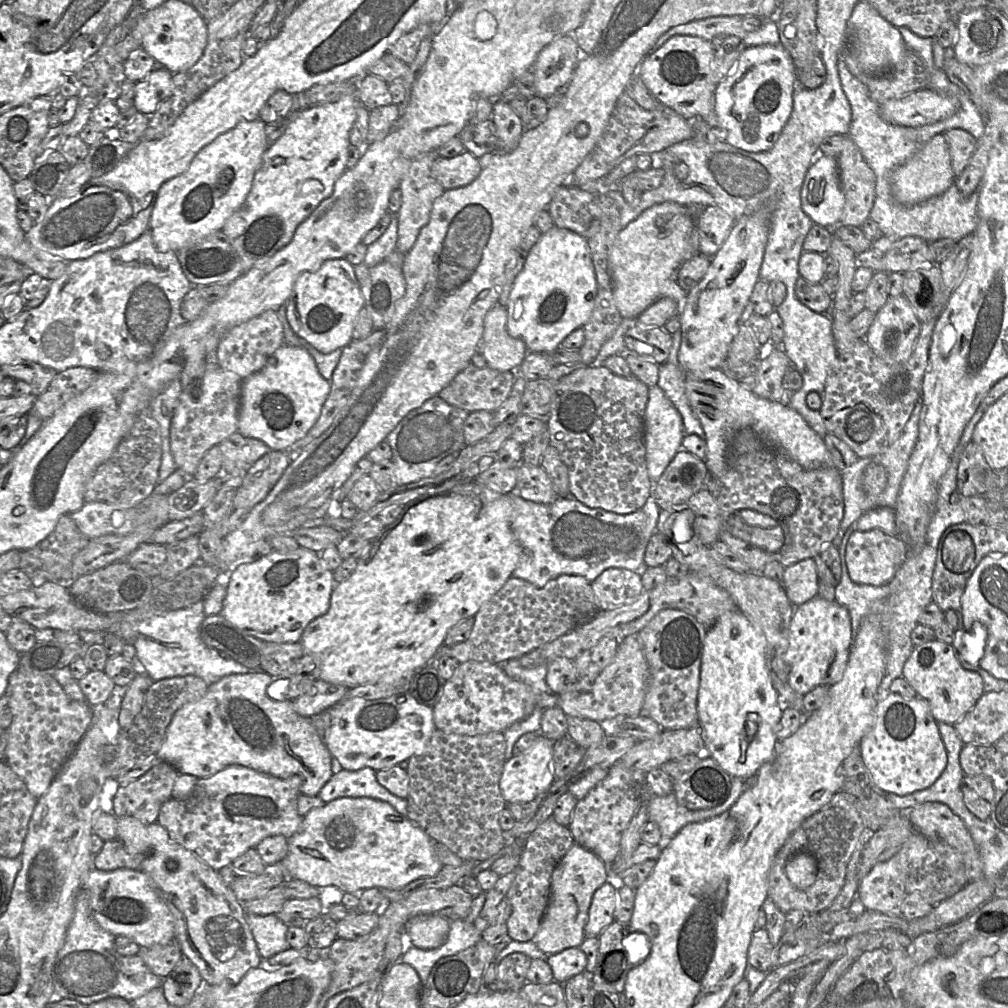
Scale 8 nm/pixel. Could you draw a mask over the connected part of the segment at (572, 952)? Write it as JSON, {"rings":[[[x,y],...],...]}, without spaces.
{"rings":[[[571,947],[547,956],[547,962],[552,969],[554,980],[564,984],[586,970],[587,957],[580,947]]]}

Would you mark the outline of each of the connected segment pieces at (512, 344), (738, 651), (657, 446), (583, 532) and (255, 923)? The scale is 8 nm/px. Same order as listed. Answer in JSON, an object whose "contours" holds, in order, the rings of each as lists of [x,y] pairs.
{"contours":[[[[498,301],[484,317],[482,342],[486,364],[492,369],[511,370],[527,354],[525,342],[507,332],[507,309]]],[[[741,611],[727,612],[720,616],[717,622],[711,628],[707,629],[705,636],[697,701],[698,722],[702,728],[702,736],[708,756],[720,765],[731,777],[746,779],[756,775],[759,768],[764,763],[771,761],[776,754],[776,745],[778,741],[776,731],[779,726],[784,707],[779,701],[778,693],[773,686],[772,678],[767,668],[766,647],[767,641],[763,633],[760,630],[757,630]]],[[[656,384],[648,388],[648,402],[644,415],[644,441],[646,448],[647,473],[656,482],[666,467],[682,448],[681,442],[686,435],[682,417],[664,391]]],[[[516,491],[507,495],[513,509],[511,529],[522,549],[512,577],[543,587],[560,575],[579,575],[591,583],[609,568],[627,569],[640,575],[644,572],[645,549],[656,532],[657,521],[650,519],[642,509],[629,514],[618,514],[602,508],[590,508],[573,497],[559,497],[551,504],[540,504],[524,500]]],[[[245,914],[245,920],[256,942],[263,962],[273,955],[290,948],[286,933],[289,925],[281,921],[276,914]]]]}

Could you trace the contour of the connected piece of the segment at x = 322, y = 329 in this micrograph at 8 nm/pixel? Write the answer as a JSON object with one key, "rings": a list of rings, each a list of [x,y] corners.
{"rings":[[[345,258],[329,259],[318,270],[300,274],[286,303],[286,317],[299,337],[322,353],[330,353],[352,340],[358,313],[364,305],[353,265]]]}

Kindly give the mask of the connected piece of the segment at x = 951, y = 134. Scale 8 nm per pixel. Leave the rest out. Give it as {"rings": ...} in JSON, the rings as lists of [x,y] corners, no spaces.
{"rings":[[[959,128],[950,129],[943,134],[948,143],[952,170],[957,178],[974,154],[977,140],[969,132]]]}

